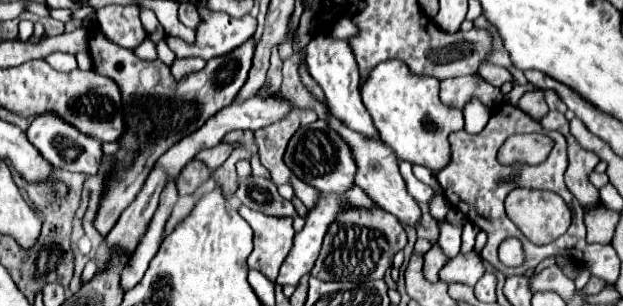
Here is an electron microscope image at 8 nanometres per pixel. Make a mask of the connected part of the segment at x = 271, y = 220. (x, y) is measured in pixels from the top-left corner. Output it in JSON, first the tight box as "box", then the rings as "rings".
{"box":[238,205,292,281],"rings":[[[244,205],[238,209],[238,213],[254,231],[254,251],[248,257],[248,267],[262,271],[268,279],[276,281],[278,269],[292,247],[292,219],[268,217]]]}

